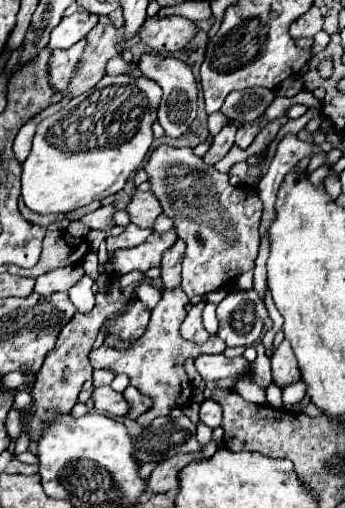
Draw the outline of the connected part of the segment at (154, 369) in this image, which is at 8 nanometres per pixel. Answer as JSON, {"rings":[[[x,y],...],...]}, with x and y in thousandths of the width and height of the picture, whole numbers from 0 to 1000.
{"rings":[[[525,565],[478,569],[467,581],[467,593],[438,612],[438,628],[432,628],[432,640],[426,640],[414,663],[403,663],[380,687],[333,691],[310,679],[293,679],[287,687],[270,687],[258,695],[270,726],[328,726],[333,734],[362,734],[374,742],[380,758],[397,762],[420,781],[432,781],[443,789],[443,797],[409,821],[397,821],[397,833],[414,844],[426,844],[449,821],[490,817],[507,801],[548,797],[548,789],[559,781],[559,762],[554,762],[548,738],[530,722],[542,707],[565,707],[588,695],[646,695],[658,683],[629,659],[612,659],[606,671],[588,679],[548,675],[519,659],[519,640],[542,616],[536,612],[542,596],[548,596],[548,589]]]}

